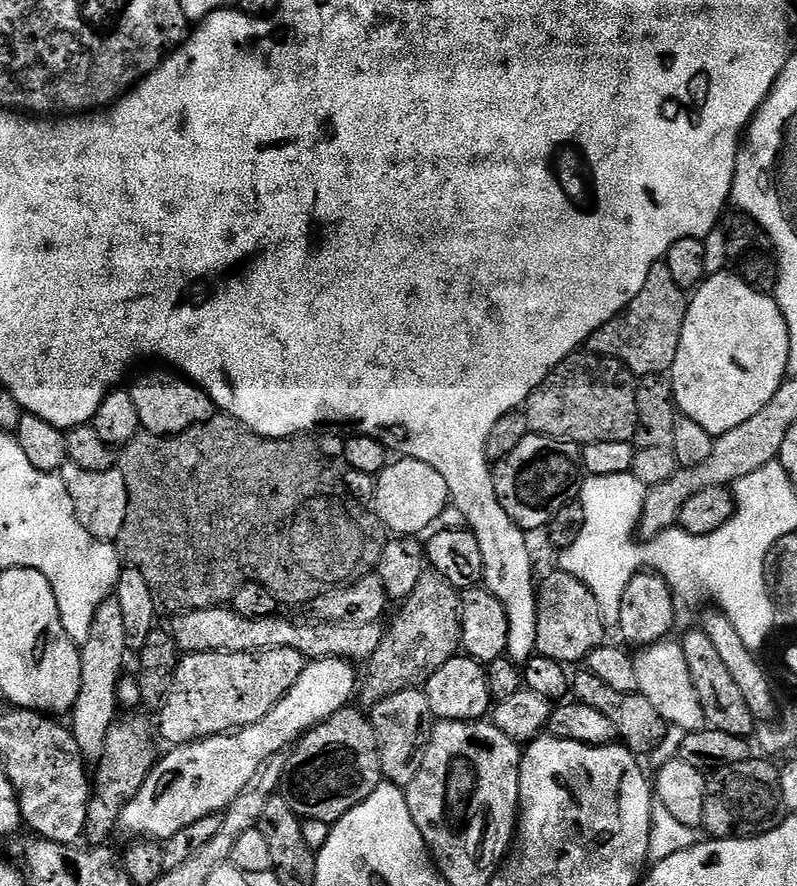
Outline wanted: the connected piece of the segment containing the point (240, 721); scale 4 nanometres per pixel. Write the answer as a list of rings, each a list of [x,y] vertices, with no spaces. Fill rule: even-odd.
[[[267,648],[265,652],[189,652],[176,668],[170,694],[159,709],[159,735],[175,746],[250,726],[278,706],[290,686],[298,682],[305,663],[305,656],[289,648]]]

